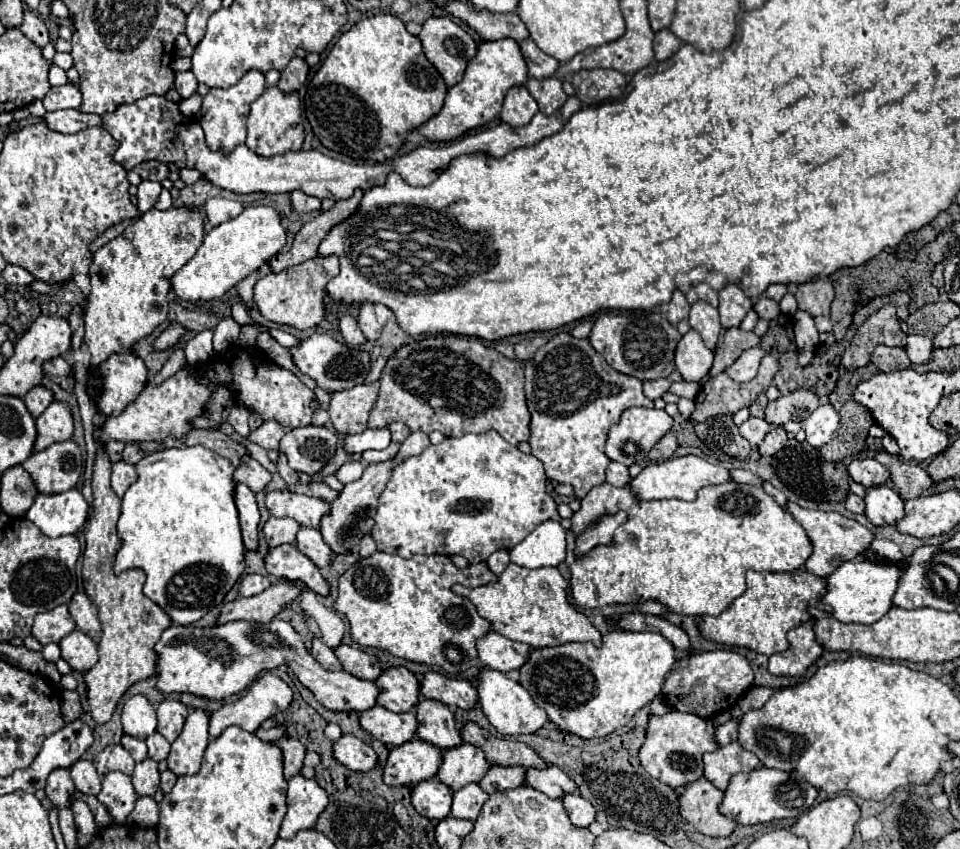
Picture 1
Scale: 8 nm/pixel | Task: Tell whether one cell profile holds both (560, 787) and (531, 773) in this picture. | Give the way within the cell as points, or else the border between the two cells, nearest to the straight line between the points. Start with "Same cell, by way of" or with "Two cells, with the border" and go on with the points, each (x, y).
Same cell, by way of (554, 789)

